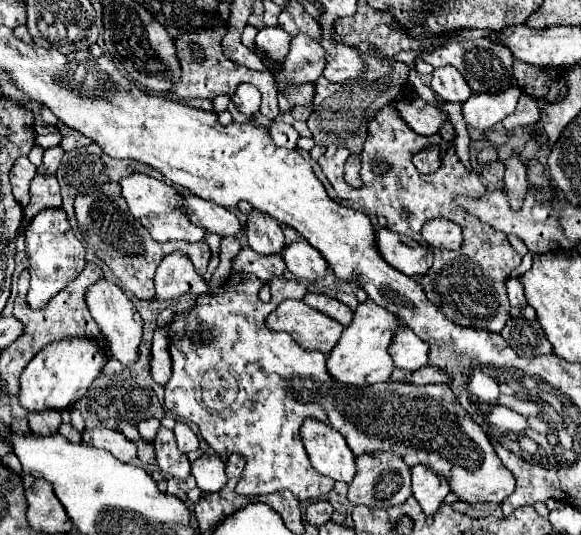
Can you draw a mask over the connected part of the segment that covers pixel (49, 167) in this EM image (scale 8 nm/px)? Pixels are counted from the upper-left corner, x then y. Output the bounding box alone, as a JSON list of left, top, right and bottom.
[38,146,64,174]

